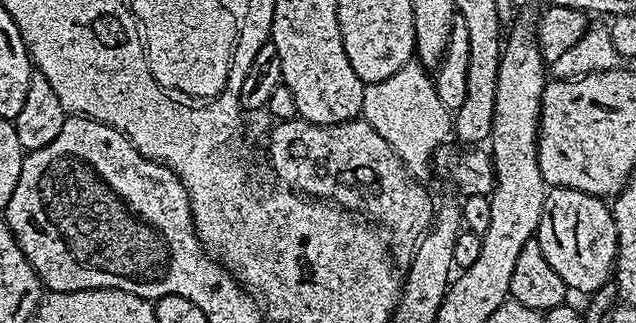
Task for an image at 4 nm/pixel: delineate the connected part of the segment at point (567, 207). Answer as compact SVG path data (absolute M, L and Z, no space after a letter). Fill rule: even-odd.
M551 187L544 196L536 239L550 266L571 291L590 294L611 279L619 236L605 199L573 188Z

